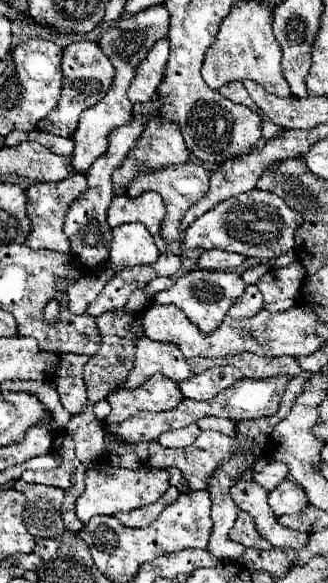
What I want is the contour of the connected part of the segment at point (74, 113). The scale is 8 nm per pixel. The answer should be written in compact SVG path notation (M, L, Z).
M78 40L64 48L62 76L64 76L64 80L62 80L60 102L44 120L38 122L38 130L50 132L50 134L56 134L62 138L72 138L72 134L78 128L80 114L86 108L98 104L98 100L102 100L102 96L106 96L106 92L110 90L110 84L114 80L114 66L110 64L110 60L106 60L106 54L100 52L96 42Z

